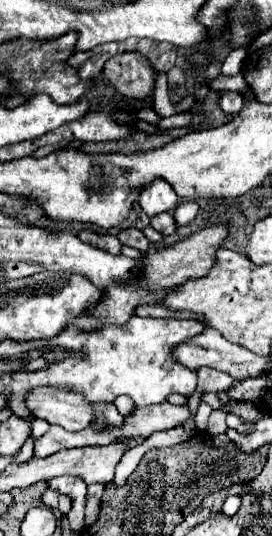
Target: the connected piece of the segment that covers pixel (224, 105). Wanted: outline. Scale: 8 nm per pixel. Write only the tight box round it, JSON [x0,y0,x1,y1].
[220,91,242,115]

